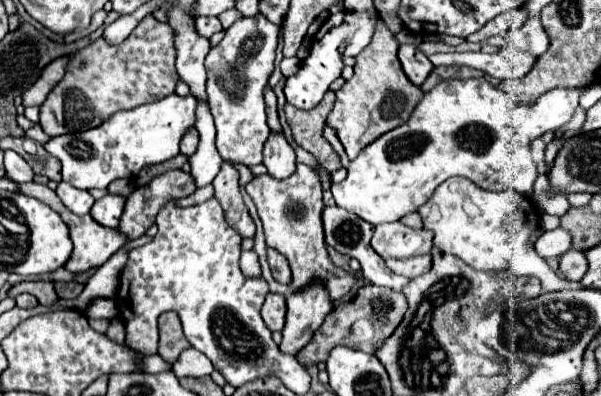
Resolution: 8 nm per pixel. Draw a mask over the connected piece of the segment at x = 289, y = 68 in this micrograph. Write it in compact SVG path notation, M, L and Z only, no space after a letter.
M296 56L294 58L282 58L280 70L282 70L284 78L288 78L288 76L292 76L292 74L296 74L300 70L300 60Z

